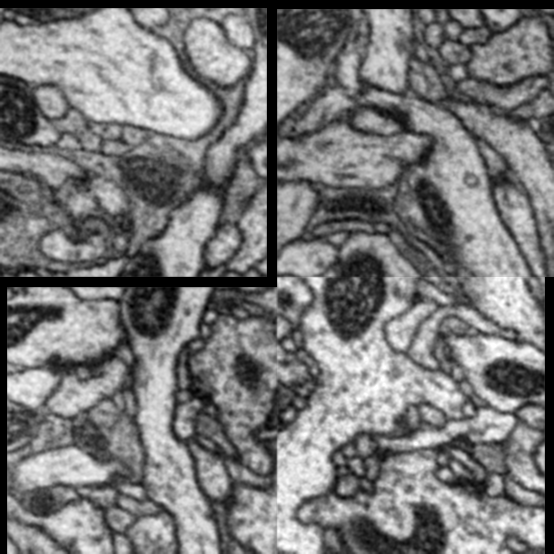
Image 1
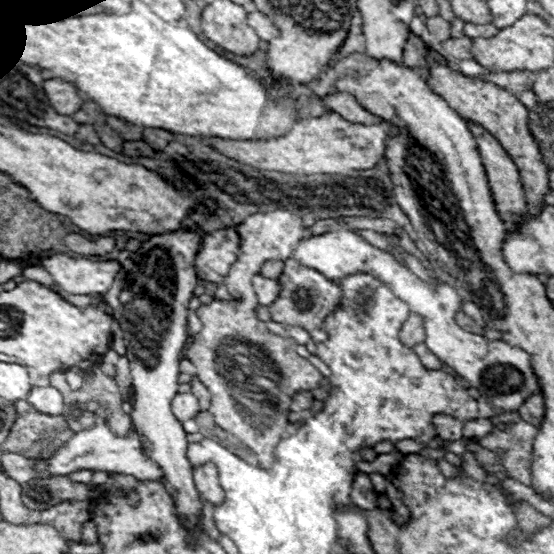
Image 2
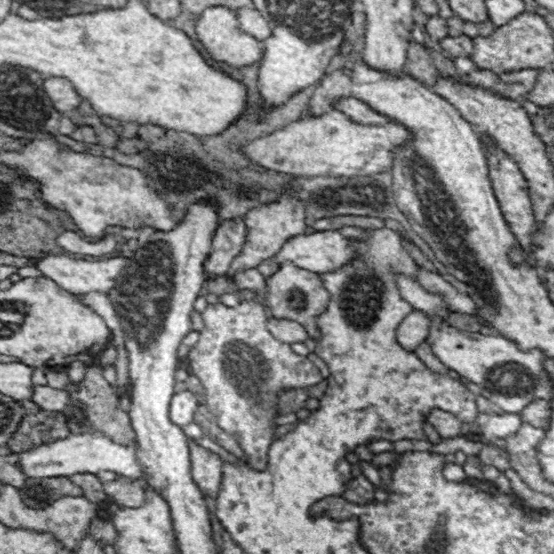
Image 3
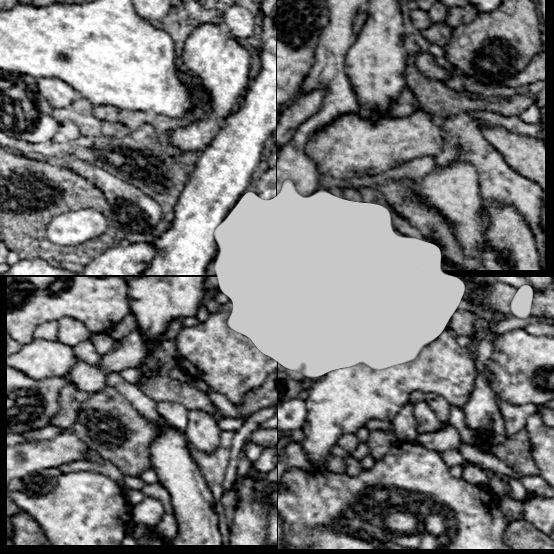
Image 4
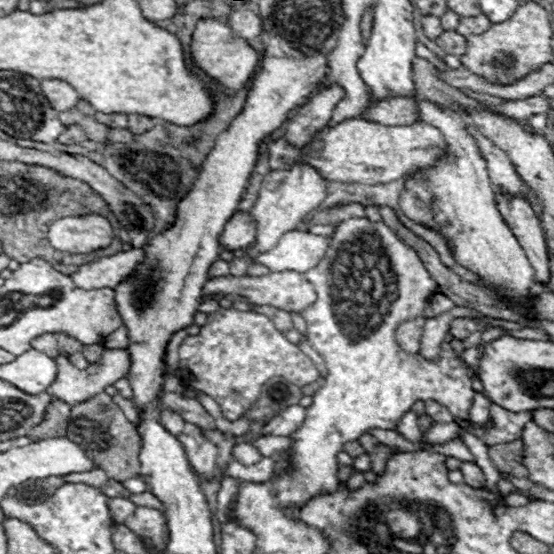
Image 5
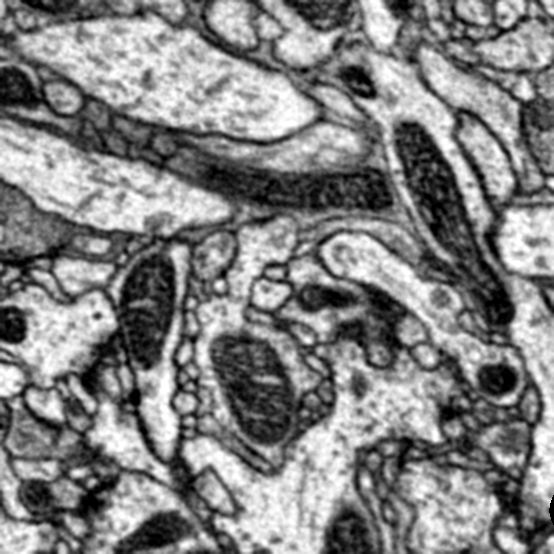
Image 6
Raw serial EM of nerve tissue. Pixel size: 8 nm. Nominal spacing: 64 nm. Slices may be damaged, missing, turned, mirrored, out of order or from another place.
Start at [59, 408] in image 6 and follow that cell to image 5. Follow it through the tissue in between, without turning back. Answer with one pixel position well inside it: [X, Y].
[74, 386]

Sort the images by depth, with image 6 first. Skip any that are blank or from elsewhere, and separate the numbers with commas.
6, 2, 3, 1, 5, 4

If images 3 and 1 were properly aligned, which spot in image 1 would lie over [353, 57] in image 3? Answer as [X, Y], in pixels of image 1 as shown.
[353, 65]

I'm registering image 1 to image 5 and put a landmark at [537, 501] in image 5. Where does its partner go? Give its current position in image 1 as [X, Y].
[528, 501]

